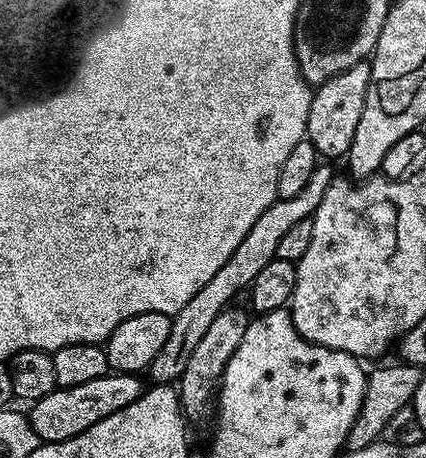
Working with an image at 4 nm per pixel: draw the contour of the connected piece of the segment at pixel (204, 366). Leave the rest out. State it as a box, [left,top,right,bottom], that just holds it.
[179,307,251,422]

